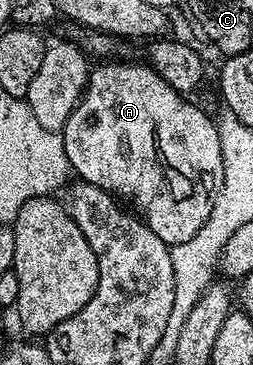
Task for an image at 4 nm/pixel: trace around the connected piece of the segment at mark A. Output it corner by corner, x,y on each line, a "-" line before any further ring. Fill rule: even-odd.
119,61
100,62
98,64
99,68
96,71
94,68
88,74
87,89
83,92
82,99
79,100
79,103
73,109
73,113
65,121
61,132
63,144
65,145
65,157
69,157
69,165
72,172
82,182
97,185
101,189
110,191
126,200
137,212
139,218
147,224
147,227
153,229
153,233
157,233
157,237
161,237
161,241
165,241
169,245
174,245
181,241
189,241
189,237
193,237
193,233
197,233
197,229
201,229
201,225
205,225
205,221
209,217
209,209
213,209
213,201
223,184
223,154
221,153
221,141
219,140
219,129
216,120
214,118
210,119
197,104
190,103
192,100
188,96
180,95
179,92
174,91
155,72
154,67
150,65
142,67
139,63
115,62

